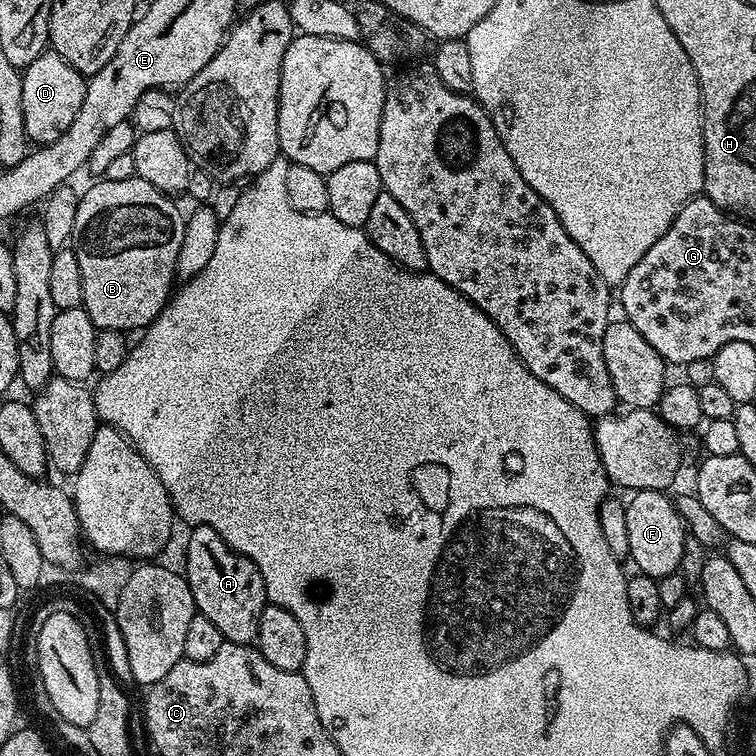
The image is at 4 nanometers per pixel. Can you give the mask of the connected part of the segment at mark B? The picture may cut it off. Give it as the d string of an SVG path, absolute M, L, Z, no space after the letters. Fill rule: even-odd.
M131 176L125 180L109 180L100 178L93 188L88 188L82 192L80 201L78 202L78 214L74 214L74 230L72 231L72 239L70 247L78 258L78 268L82 270L82 298L84 303L82 307L86 310L86 314L90 314L90 318L94 322L97 330L105 328L106 330L118 330L125 334L132 334L132 331L143 330L152 324L158 314L168 303L173 291L174 283L177 279L176 263L178 262L178 249L182 246L182 234L184 233L185 213L176 209L177 201L169 198L160 192L154 186L150 186L150 182L141 180L139 176Z

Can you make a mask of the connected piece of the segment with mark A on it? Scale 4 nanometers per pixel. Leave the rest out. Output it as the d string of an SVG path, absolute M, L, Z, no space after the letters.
M197 524L191 529L188 545L184 548L184 568L182 575L188 581L190 594L194 594L194 602L199 615L210 618L218 630L222 630L225 641L229 644L252 644L258 634L258 618L262 618L264 605L268 603L266 586L262 582L262 574L258 566L250 558L238 554L214 530L205 524Z

